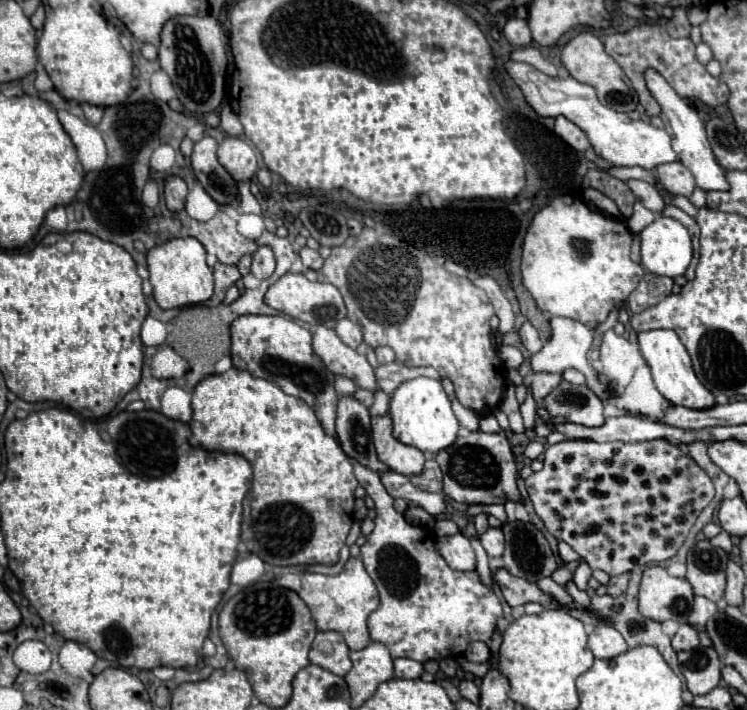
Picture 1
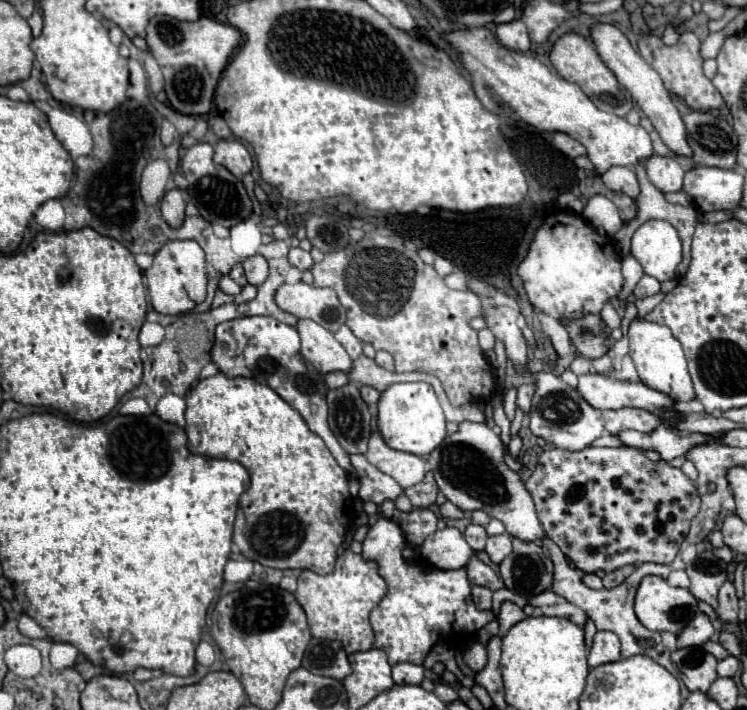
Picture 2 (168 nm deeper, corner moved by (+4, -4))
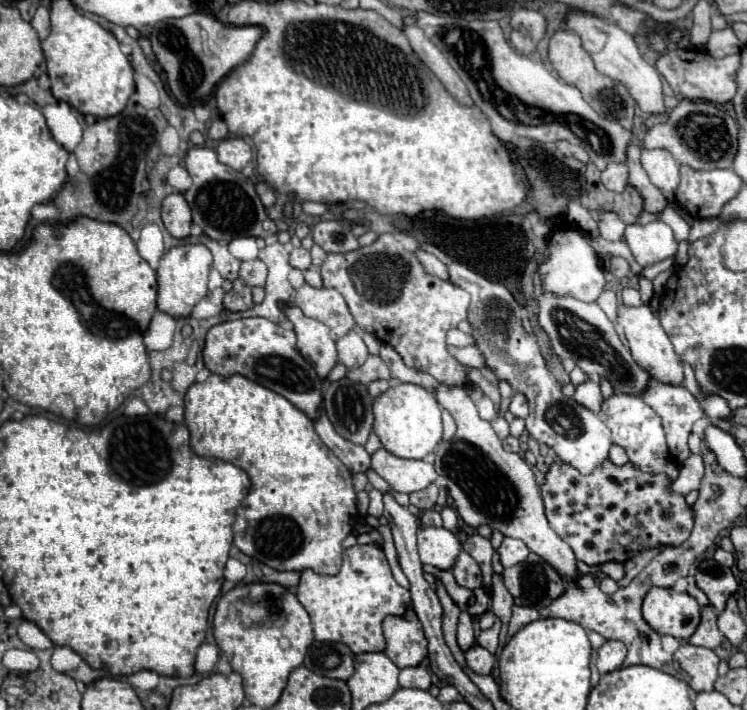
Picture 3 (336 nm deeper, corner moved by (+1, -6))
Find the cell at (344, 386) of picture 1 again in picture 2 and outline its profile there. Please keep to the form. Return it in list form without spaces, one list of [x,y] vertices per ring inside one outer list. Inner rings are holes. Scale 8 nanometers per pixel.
[[[329,372],[329,374],[325,374],[325,382],[329,388],[341,388],[349,382],[349,378],[345,372]]]

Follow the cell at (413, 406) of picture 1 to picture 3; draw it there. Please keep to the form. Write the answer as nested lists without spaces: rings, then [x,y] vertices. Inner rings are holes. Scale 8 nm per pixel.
[[[394,384],[374,400],[374,418],[376,418],[374,420],[374,432],[380,436],[384,448],[388,452],[392,452],[394,456],[400,456],[400,458],[424,458],[426,454],[434,452],[438,442],[442,440],[440,414],[442,414],[440,402],[436,402],[436,396],[432,392],[428,392],[426,388],[422,388],[418,384]]]

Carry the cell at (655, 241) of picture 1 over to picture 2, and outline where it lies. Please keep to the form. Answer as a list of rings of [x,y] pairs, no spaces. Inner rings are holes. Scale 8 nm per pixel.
[[[647,220],[645,224],[641,224],[631,240],[631,254],[639,260],[639,264],[643,266],[645,274],[657,278],[659,282],[665,280],[673,280],[675,278],[675,268],[681,262],[681,240],[677,230],[665,222],[665,220]]]

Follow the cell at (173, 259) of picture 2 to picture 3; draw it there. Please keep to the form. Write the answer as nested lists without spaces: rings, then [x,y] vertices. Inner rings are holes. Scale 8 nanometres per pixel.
[[[180,243],[164,252],[160,266],[156,270],[158,278],[158,310],[166,312],[172,318],[190,316],[192,308],[208,294],[208,277],[221,274],[214,268],[213,254],[206,244]]]

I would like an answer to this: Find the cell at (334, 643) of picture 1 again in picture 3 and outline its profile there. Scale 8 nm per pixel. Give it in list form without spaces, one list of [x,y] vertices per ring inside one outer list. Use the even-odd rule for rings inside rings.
[[[314,642],[304,658],[304,666],[338,680],[348,680],[354,674],[352,652],[340,642]]]

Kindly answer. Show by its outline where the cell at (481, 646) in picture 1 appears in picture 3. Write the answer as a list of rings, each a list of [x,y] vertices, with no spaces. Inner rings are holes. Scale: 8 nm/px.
[[[476,644],[476,646],[472,646],[466,652],[466,664],[476,674],[490,674],[492,672],[492,666],[494,666],[494,656],[486,648],[482,648],[482,646]]]

